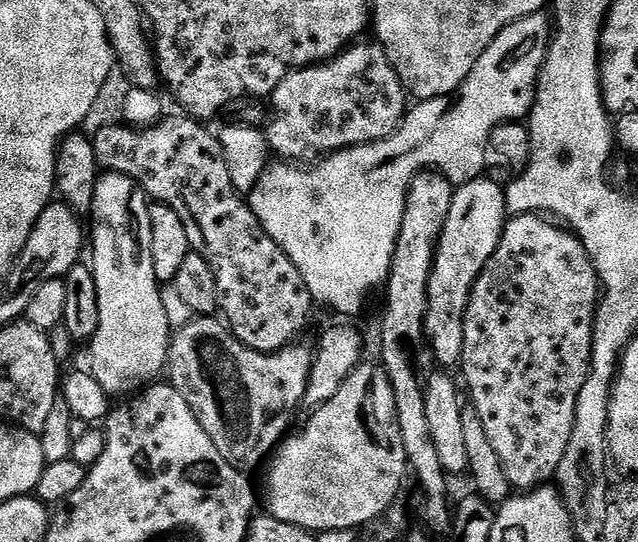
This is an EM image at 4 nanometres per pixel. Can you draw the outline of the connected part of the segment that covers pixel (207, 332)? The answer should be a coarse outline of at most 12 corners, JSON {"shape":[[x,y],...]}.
{"shape":[[222,319],[172,335],[165,372],[221,458],[262,465],[312,349],[255,352]]}

